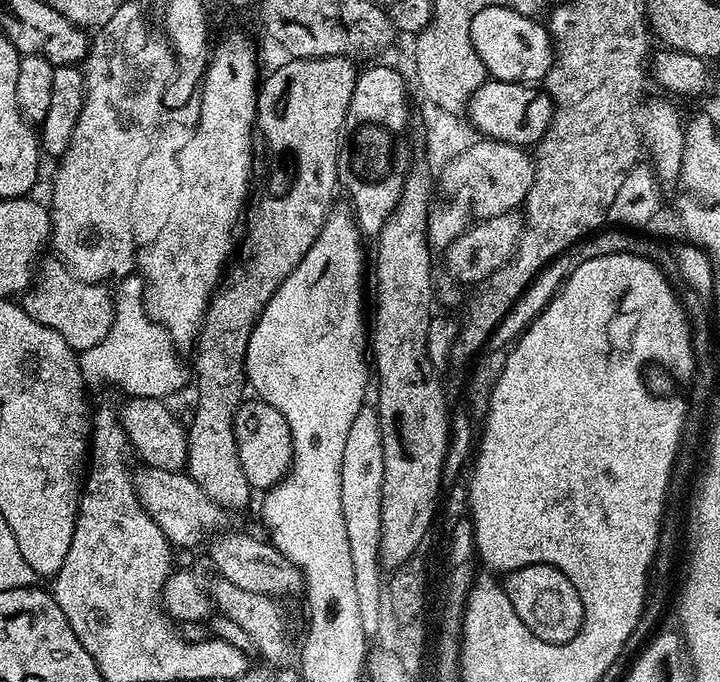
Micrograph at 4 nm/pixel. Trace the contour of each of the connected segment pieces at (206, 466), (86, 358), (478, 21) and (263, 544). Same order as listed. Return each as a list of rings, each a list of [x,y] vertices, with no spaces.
[[[323,56],[322,58],[314,58],[313,60],[302,60],[299,58],[288,58],[285,59],[285,64],[281,66],[281,68],[276,68],[273,70],[272,73],[269,74],[268,77],[263,77],[262,83],[259,85],[258,91],[256,93],[256,126],[255,131],[258,133],[259,139],[260,136],[264,139],[264,152],[268,155],[268,173],[264,176],[264,189],[261,190],[260,193],[256,196],[256,201],[249,203],[246,208],[246,215],[243,217],[242,220],[242,232],[244,228],[244,244],[248,247],[248,261],[245,262],[244,268],[238,268],[235,272],[229,271],[227,275],[223,277],[222,283],[217,287],[216,291],[212,293],[212,298],[208,302],[208,308],[204,311],[204,322],[200,326],[200,335],[196,338],[196,343],[194,345],[194,351],[196,351],[196,372],[194,368],[194,384],[196,380],[196,413],[192,416],[192,425],[189,423],[187,425],[186,431],[188,434],[188,463],[186,465],[186,471],[188,473],[188,477],[190,477],[194,482],[198,482],[198,486],[202,488],[205,494],[213,500],[216,504],[219,504],[221,509],[228,510],[228,508],[244,508],[247,506],[248,503],[251,502],[252,496],[254,496],[254,490],[249,486],[246,482],[246,474],[242,470],[242,462],[238,462],[238,442],[234,438],[234,426],[232,425],[232,420],[236,416],[236,411],[240,408],[242,401],[245,399],[246,393],[244,393],[244,388],[246,392],[246,377],[244,374],[244,359],[246,358],[246,346],[250,342],[250,334],[252,333],[252,327],[254,327],[260,320],[260,315],[262,314],[262,310],[267,306],[270,302],[270,298],[276,293],[278,290],[278,286],[283,282],[288,275],[293,272],[296,267],[298,266],[298,262],[302,262],[302,258],[306,254],[306,250],[310,250],[310,246],[314,246],[314,242],[318,238],[318,234],[322,230],[322,226],[326,222],[326,218],[328,217],[328,213],[333,211],[334,203],[332,204],[332,199],[335,198],[336,192],[338,196],[338,185],[340,182],[340,153],[342,151],[342,145],[344,142],[344,123],[346,122],[346,114],[350,110],[350,98],[354,94],[354,86],[356,85],[356,78],[358,75],[358,68],[355,68],[353,61],[349,59],[347,56]]]
[[[98,342],[90,350],[79,353],[80,373],[84,376],[85,385],[113,384],[116,388],[128,392],[129,397],[145,396],[146,398],[169,398],[184,383],[189,383],[190,372],[184,369],[179,360],[177,349],[164,344],[104,344]]]
[[[486,6],[486,10],[474,14],[474,22],[470,22],[470,38],[491,79],[511,84],[543,81],[554,63],[554,45],[547,27],[538,21],[502,6]]]
[[[234,532],[226,533],[223,538],[215,537],[211,541],[210,558],[217,570],[220,572],[219,577],[228,582],[232,582],[234,586],[248,590],[252,593],[262,593],[268,597],[283,598],[288,594],[300,594],[304,587],[304,576],[293,563],[282,555],[273,545],[264,539],[258,540],[248,534],[236,534]]]

